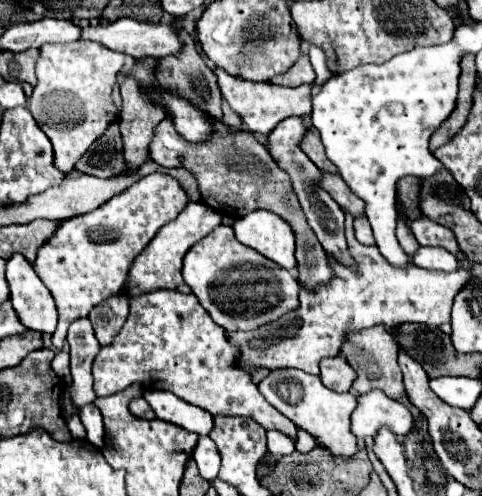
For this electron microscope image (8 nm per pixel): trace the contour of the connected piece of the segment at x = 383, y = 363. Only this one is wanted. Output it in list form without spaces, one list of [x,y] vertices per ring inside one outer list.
[[[380,324],[380,326],[348,332],[340,348],[340,354],[356,372],[356,380],[352,384],[354,392],[362,394],[362,392],[370,392],[370,388],[380,388],[382,392],[386,392],[386,396],[394,400],[400,400],[402,396],[406,396],[404,384],[402,384],[402,372],[398,368],[398,344],[386,326]]]

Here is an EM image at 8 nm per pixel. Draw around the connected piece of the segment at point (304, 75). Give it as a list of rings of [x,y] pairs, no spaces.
[[[302,54],[300,60],[286,74],[274,76],[268,82],[278,84],[278,86],[302,86],[302,84],[312,84],[314,78],[316,78],[316,74],[312,70],[310,58],[308,58],[308,54]]]

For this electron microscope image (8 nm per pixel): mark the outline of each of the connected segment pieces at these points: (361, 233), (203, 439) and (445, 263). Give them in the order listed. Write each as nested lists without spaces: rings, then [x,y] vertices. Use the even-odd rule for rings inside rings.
[[[359,216],[354,219],[354,231],[356,239],[364,245],[375,245],[372,228],[365,216]]]
[[[200,436],[198,438],[198,444],[196,444],[194,452],[192,452],[192,458],[196,460],[196,464],[200,468],[200,474],[206,480],[214,480],[218,476],[218,470],[220,470],[220,454],[218,454],[218,448],[212,442],[210,436]]]
[[[422,246],[416,250],[416,254],[412,256],[414,266],[418,268],[426,268],[426,270],[454,270],[458,268],[458,260],[454,254],[446,252],[444,248],[430,248],[430,246]]]

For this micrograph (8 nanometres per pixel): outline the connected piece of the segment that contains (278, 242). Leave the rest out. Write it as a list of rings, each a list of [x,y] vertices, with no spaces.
[[[256,210],[234,222],[234,236],[240,244],[254,248],[264,258],[280,264],[286,270],[294,268],[292,230],[288,224],[274,216],[274,212]]]

